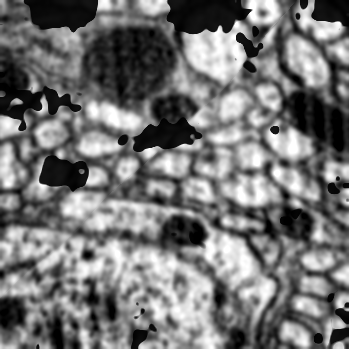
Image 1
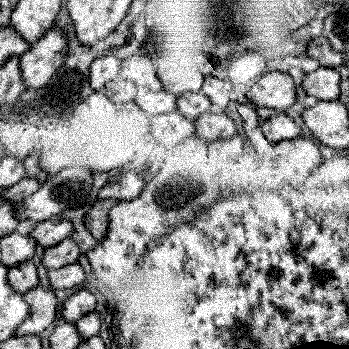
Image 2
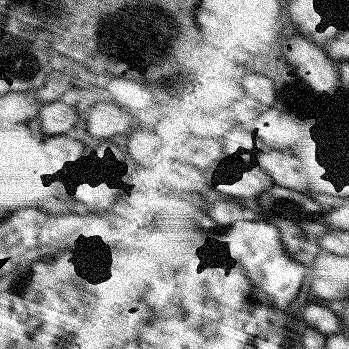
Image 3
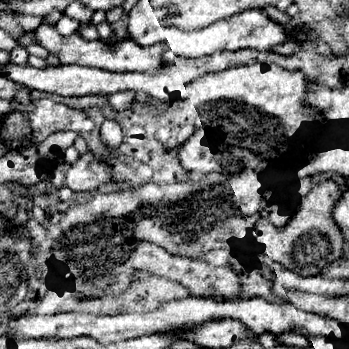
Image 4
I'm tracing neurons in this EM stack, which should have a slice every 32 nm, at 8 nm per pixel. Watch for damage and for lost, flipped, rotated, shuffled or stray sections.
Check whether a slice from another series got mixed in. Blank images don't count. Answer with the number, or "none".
4

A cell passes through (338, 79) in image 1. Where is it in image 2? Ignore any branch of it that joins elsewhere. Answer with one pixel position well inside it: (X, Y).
(4, 84)

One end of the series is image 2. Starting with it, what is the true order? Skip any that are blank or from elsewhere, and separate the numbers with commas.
2, 3, 1

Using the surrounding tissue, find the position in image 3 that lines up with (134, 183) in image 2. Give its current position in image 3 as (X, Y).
(216, 210)

